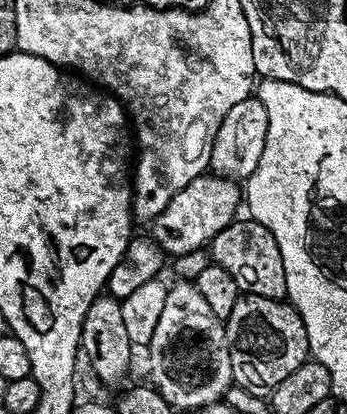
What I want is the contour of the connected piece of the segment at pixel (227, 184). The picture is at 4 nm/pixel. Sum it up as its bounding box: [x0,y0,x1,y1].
[151,171,243,258]

